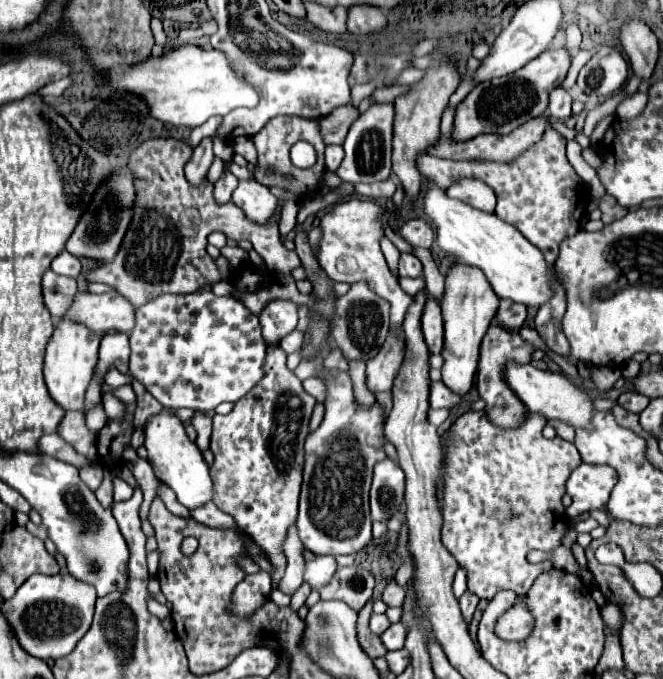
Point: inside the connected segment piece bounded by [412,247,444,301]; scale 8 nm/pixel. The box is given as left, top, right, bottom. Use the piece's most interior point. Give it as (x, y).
(434, 279)

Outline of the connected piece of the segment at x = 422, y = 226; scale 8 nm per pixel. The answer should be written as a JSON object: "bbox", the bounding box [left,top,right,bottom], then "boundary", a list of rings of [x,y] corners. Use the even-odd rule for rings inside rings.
{"bbox":[400,219,434,249],"boundary":[[[424,219],[404,221],[402,227],[400,227],[400,235],[416,247],[428,247],[430,249],[432,243],[434,243],[434,229]]]}

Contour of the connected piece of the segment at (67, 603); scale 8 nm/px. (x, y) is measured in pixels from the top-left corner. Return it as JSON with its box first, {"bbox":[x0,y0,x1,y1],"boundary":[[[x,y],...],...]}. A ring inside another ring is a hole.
{"bbox":[2,573,96,659],"boundary":[[[36,573],[24,581],[24,585],[16,591],[16,595],[2,603],[2,611],[6,613],[8,621],[12,623],[12,629],[16,631],[16,637],[20,645],[38,659],[58,659],[74,651],[76,643],[88,633],[92,625],[94,615],[94,603],[96,603],[96,591],[92,585],[84,585],[84,581],[72,577],[72,575],[42,575]]]}

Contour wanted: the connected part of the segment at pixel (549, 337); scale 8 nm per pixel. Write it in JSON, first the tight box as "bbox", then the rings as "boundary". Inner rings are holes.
{"bbox":[536,285,570,355],"boundary":[[[554,285],[554,297],[538,309],[536,315],[536,331],[544,339],[544,343],[558,355],[570,355],[570,345],[562,333],[562,317],[566,311],[566,295],[560,285]]]}

